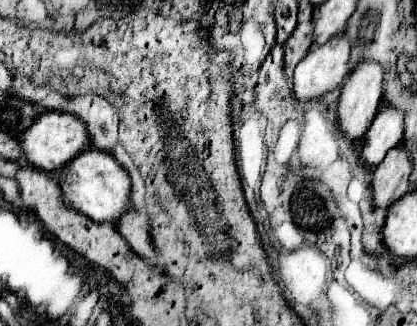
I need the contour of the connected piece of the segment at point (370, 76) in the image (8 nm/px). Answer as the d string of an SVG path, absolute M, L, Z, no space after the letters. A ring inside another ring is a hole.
M360 62L346 78L338 98L338 128L348 140L360 140L382 102L382 66Z

